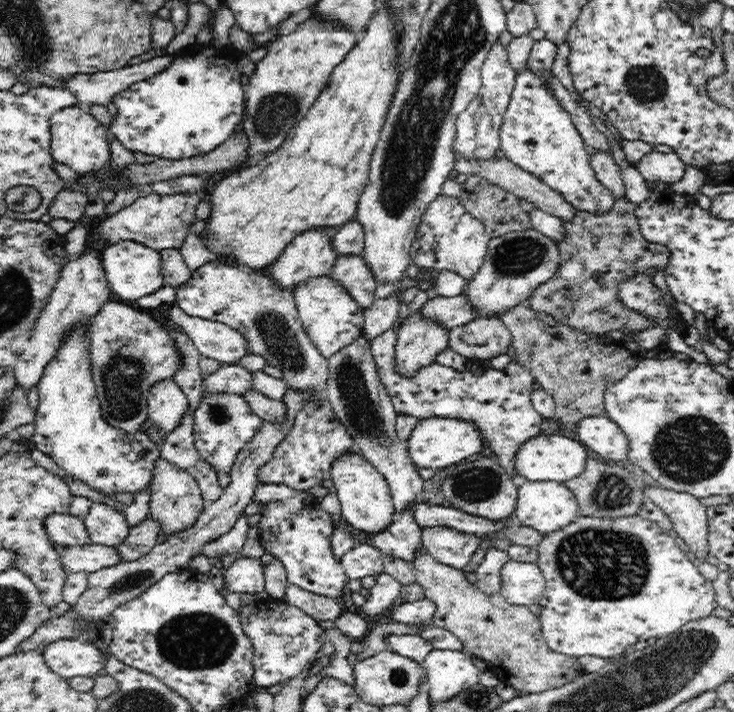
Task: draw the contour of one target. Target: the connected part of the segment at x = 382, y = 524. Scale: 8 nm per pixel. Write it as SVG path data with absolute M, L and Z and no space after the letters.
M361 454L340 458L332 466L330 477L333 487L336 488L335 495L339 498L343 518L361 534L379 534L397 517L386 479Z

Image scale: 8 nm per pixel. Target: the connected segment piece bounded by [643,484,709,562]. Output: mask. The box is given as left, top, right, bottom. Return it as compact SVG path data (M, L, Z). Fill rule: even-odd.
M655 484L646 485L643 491L645 498L654 501L668 515L679 541L688 553L706 562L709 553L707 507L691 494L657 487Z

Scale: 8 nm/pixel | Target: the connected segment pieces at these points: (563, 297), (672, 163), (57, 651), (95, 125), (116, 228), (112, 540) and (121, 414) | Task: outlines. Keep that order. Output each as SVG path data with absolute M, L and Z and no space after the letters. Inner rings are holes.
M626 197L615 200L612 210L603 215L593 215L590 212L580 210L571 219L564 219L563 225L566 236L556 242L559 248L561 264L554 274L544 284L541 284L532 296L526 300L536 312L550 314L560 325L570 326L577 331L594 334L596 336L616 336L624 329L644 329L650 325L646 315L640 312L628 310L624 303L617 298L617 285L624 282L630 274L644 273L648 279L653 280L657 270L664 270L669 264L670 253L665 246L648 242L641 233L637 218L635 217L635 205Z
M652 151L636 164L635 168L645 181L664 182L666 185L678 182L685 174L687 165L675 154Z
M83 638L62 639L44 647L43 660L51 672L68 680L74 676L96 677L104 668L105 656Z
M83 105L66 107L51 116L51 146L53 160L66 164L79 176L94 174L108 166L111 156L111 136L109 128L99 123Z
M204 192L167 196L152 193L145 198L138 197L135 202L101 222L98 228L99 239L105 246L116 244L120 240L132 240L157 251L179 249L196 221L196 206L203 198Z
M94 503L83 521L91 541L102 546L117 547L124 542L132 527L121 511L104 503Z
M110 299L100 307L100 310L91 318L90 335L87 343L90 344L91 373L95 384L95 393L99 398L101 416L104 421L121 431L136 432L145 426L144 414L147 411L147 396L158 380L168 380L180 370L182 359L174 339L158 321L151 318L143 310L134 309L117 299Z

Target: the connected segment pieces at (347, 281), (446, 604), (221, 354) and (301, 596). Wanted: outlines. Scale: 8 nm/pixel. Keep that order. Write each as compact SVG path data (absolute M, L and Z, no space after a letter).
M360 254L339 256L330 276L347 289L360 308L368 309L377 299L378 283Z
M423 546L417 550L413 565L416 571L415 582L424 587L425 597L436 603L437 610L432 618L434 625L452 632L452 635L460 640L465 652L488 662L495 676L502 683L514 687L517 693L528 695L561 688L572 683L572 680L579 679L585 673L576 657L554 653L548 647L539 617L530 612L528 606L510 604L500 593L488 596L487 593L480 592L475 584L464 577L463 570L436 561Z
M175 304L161 318L174 328L184 331L202 357L214 358L226 365L236 365L248 354L248 341L240 332L224 323L188 316Z
M289 582L286 585L285 597L282 600L300 608L300 611L306 612L318 622L335 622L344 612L335 599L305 591Z

